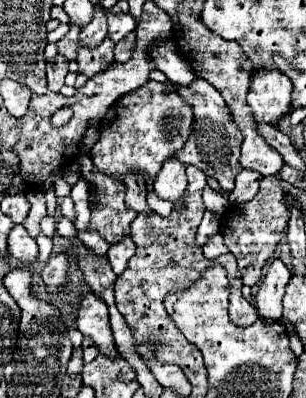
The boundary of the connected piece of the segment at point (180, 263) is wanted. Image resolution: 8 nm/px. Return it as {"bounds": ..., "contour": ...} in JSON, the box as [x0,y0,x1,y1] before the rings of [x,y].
{"bounds":[115,167,213,363],"contour":[[[187,167],[187,181],[189,187],[183,199],[183,209],[175,207],[169,217],[153,213],[151,219],[143,219],[143,215],[137,215],[131,223],[131,237],[137,251],[129,259],[127,269],[115,281],[117,309],[131,327],[137,351],[143,359],[147,359],[147,355],[159,355],[159,359],[171,363],[171,317],[165,311],[163,299],[193,285],[199,275],[213,265],[213,261],[203,257],[201,247],[195,243],[195,231],[205,213],[201,191],[207,185],[207,177],[203,171]]]}

